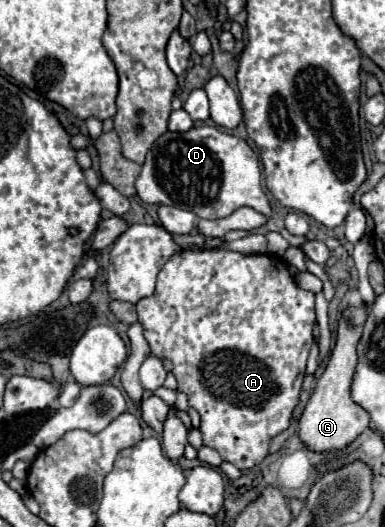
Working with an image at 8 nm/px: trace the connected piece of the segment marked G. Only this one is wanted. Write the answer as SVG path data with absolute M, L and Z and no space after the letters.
M367 304L359 308L347 308L343 312L343 318L339 320L339 330L337 330L337 342L335 342L335 348L331 350L331 358L325 366L325 372L317 380L317 386L305 406L303 416L299 418L299 432L297 432L299 440L313 452L343 450L369 426L369 414L351 400L351 392L349 392L353 370L357 364L355 348L361 338L367 314L369 314Z

